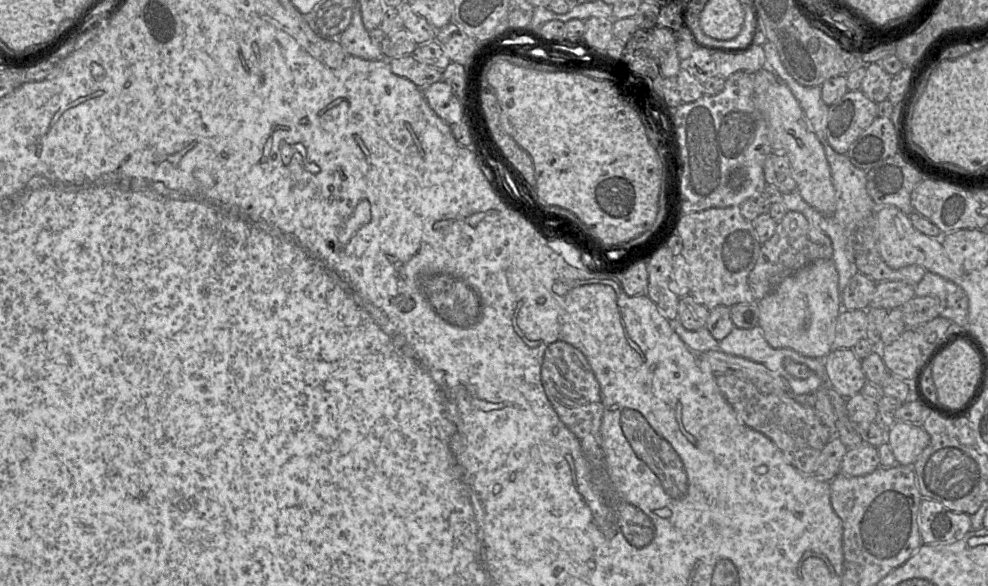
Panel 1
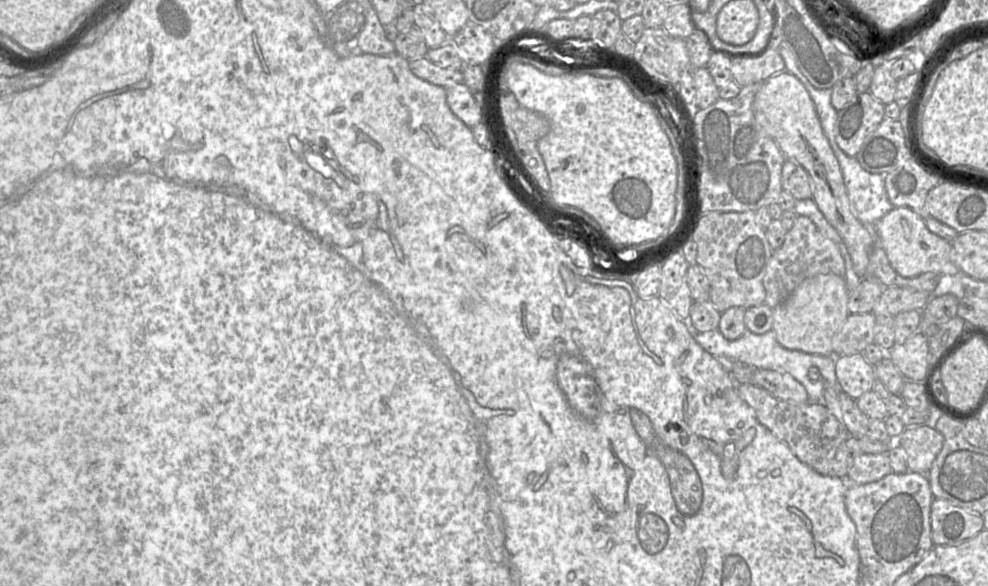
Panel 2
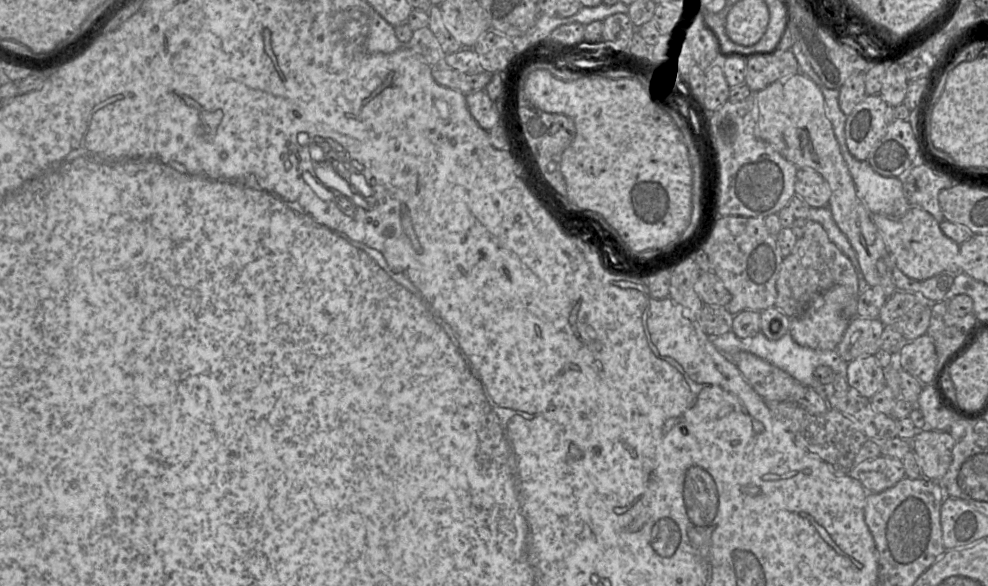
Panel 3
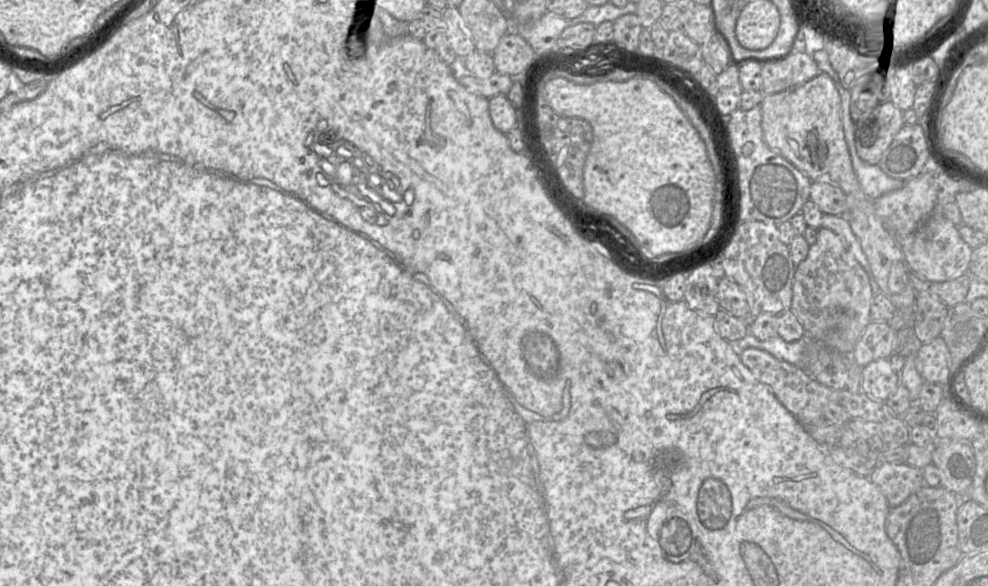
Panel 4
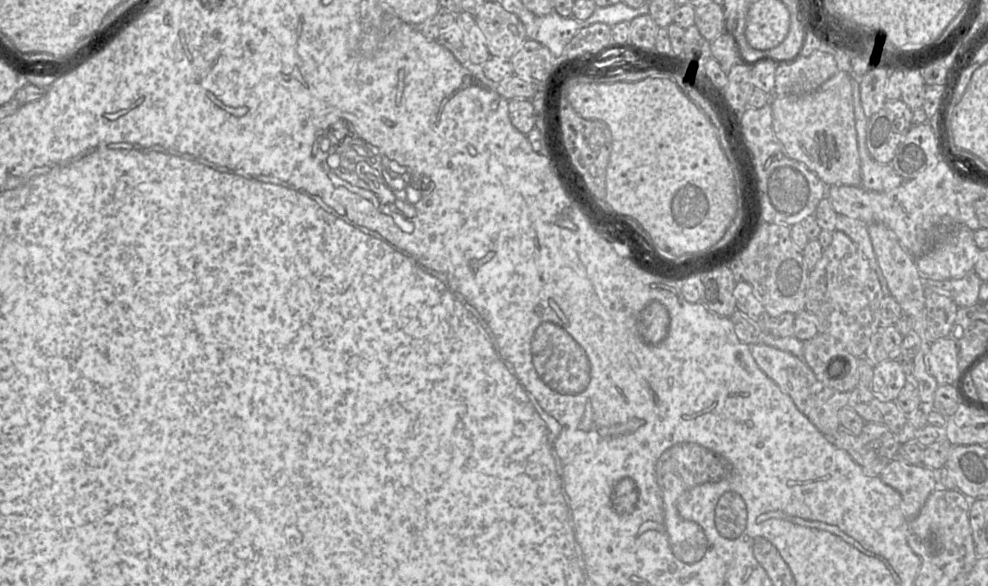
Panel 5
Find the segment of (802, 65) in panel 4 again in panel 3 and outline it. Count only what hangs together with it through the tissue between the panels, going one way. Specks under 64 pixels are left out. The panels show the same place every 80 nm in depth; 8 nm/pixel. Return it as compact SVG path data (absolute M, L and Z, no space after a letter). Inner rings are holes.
M778 50L774 55L754 57L746 61L745 84L758 92L773 82L800 73L799 64L791 50Z

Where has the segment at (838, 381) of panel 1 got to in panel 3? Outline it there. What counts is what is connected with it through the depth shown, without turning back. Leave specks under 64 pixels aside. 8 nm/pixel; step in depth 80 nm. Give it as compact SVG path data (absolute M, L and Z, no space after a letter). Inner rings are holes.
M873 355L848 362L847 381L852 388L868 399L887 386L884 369Z

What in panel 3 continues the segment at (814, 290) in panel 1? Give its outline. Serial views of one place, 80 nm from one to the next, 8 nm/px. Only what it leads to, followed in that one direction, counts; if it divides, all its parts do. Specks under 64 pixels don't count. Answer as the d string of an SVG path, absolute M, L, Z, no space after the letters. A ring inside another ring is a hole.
M835 285L831 287L829 290L814 299L801 315L790 317L791 321L788 333L800 346L817 350L836 350L836 347L841 341L849 323L854 317L858 316L857 298L858 295L854 294L852 290L846 286Z

